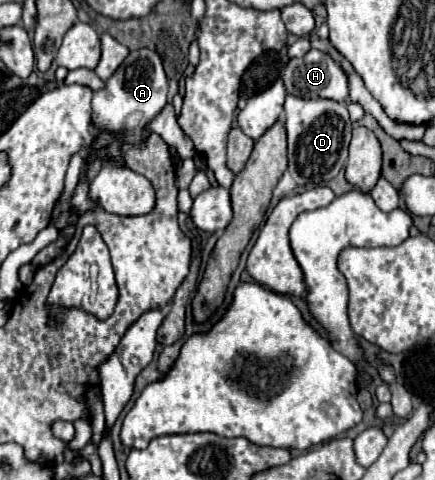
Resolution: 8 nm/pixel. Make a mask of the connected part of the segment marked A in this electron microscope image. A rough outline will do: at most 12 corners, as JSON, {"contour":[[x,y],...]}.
{"contour":[[129,52],[93,96],[99,130],[147,136],[167,104],[157,52]]}

